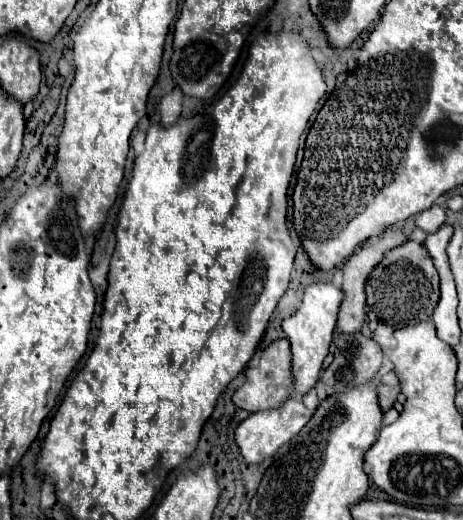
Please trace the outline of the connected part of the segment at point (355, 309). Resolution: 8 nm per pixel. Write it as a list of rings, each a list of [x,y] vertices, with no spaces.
[[[386,230],[380,238],[376,238],[372,244],[362,246],[354,256],[348,258],[348,262],[344,264],[342,272],[344,272],[344,282],[342,282],[342,290],[344,290],[344,300],[340,304],[340,312],[338,312],[338,332],[340,334],[352,334],[358,332],[366,320],[366,312],[364,312],[364,304],[366,304],[366,294],[364,294],[364,282],[368,278],[368,274],[372,272],[372,268],[384,258],[386,250],[392,250],[400,244],[404,244],[406,238],[402,232],[394,232],[394,230]]]

